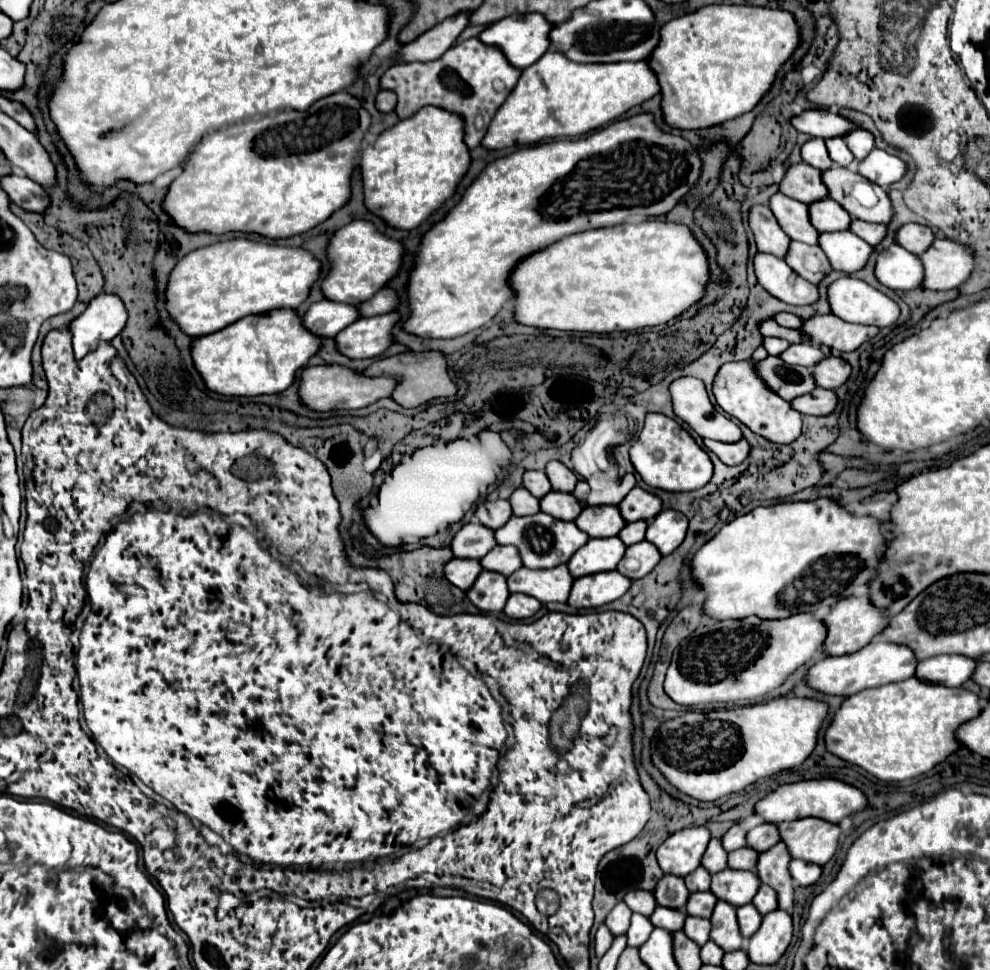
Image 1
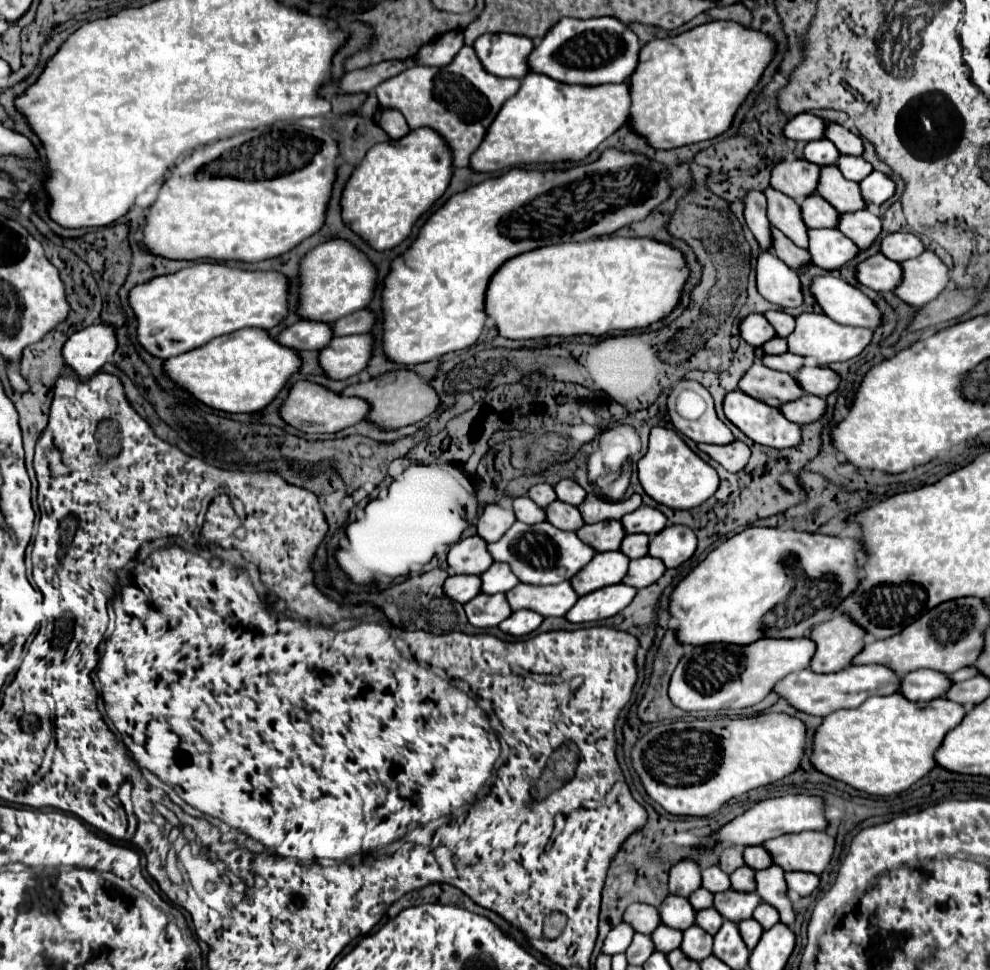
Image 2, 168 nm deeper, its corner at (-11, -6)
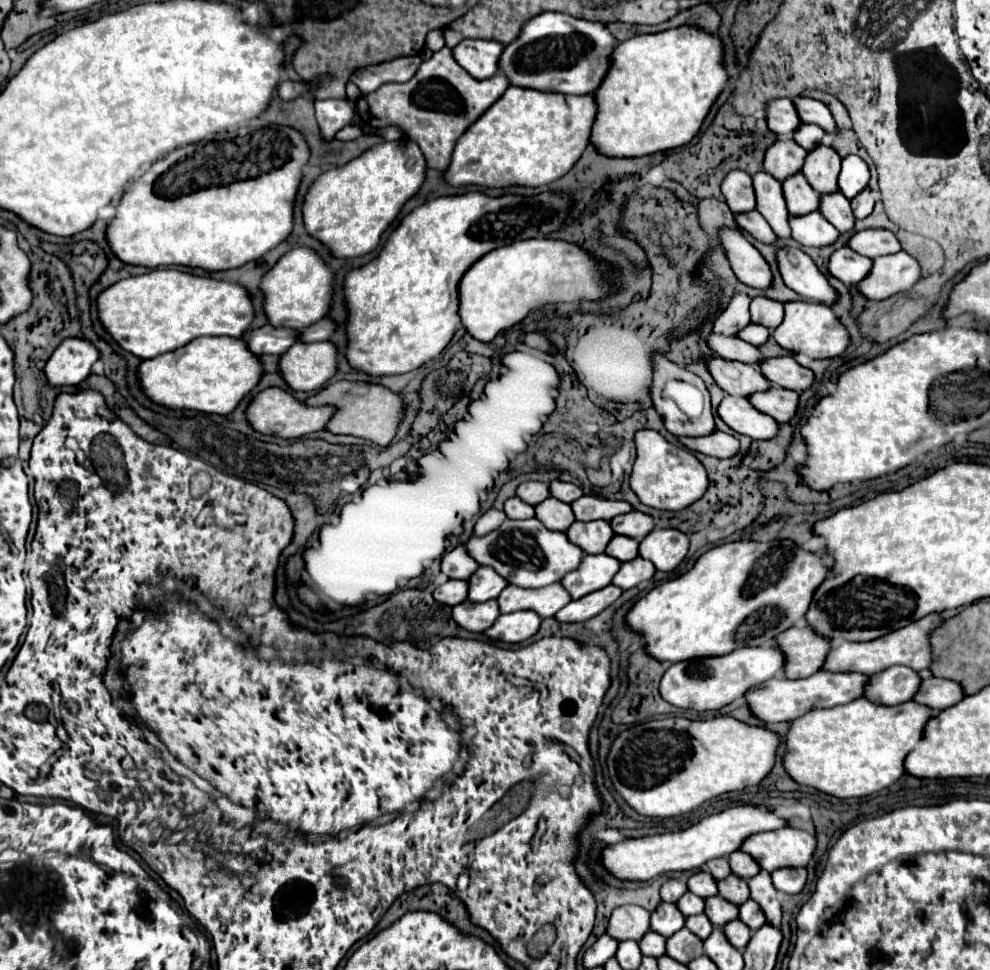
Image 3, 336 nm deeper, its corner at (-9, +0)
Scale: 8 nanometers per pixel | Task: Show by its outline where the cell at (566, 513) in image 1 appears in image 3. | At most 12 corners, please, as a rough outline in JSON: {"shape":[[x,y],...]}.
{"shape":[[556,497],[536,505],[536,517],[552,531],[576,521],[572,507]]}

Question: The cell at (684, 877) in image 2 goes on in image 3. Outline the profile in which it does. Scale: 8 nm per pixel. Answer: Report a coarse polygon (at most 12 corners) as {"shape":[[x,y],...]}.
{"shape":[[668,879],[660,889],[662,901],[676,903],[686,891],[686,881]]}

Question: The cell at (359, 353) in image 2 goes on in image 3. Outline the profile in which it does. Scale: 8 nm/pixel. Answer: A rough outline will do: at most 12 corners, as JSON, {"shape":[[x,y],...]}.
{"shape":[[332,341],[296,343],[280,359],[292,391],[324,387],[338,369]]}

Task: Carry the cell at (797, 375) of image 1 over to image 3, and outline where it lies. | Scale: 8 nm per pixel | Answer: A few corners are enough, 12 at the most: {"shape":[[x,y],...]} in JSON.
{"shape":[[708,359],[728,395],[770,389],[762,371],[740,361]]}

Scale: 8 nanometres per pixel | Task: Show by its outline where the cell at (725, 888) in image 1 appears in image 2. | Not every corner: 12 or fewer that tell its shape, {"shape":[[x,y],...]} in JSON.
{"shape":[[724,891],[714,909],[728,921],[750,919],[760,897]]}

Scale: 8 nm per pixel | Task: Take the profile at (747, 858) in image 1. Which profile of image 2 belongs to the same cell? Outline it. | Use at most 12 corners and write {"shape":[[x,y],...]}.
{"shape":[[746,865],[730,875],[730,887],[740,893],[756,889],[754,871]]}

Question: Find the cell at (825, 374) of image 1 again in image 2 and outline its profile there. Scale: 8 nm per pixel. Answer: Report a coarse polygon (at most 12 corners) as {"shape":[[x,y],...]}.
{"shape":[[802,367],[794,375],[804,393],[826,397],[840,377],[824,367]]}

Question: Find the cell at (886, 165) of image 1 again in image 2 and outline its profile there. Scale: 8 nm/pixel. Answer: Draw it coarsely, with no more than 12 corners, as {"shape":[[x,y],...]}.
{"shape":[[880,171],[860,181],[866,207],[892,197],[894,181]]}

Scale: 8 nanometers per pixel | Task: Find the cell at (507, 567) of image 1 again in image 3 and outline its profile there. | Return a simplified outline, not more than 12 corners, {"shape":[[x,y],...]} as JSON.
{"shape":[[492,567],[468,579],[468,599],[496,599],[508,585]]}

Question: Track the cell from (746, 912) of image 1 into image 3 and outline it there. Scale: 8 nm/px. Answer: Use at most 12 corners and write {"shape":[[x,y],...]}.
{"shape":[[740,919],[724,925],[724,931],[736,949],[744,951],[750,927]]}

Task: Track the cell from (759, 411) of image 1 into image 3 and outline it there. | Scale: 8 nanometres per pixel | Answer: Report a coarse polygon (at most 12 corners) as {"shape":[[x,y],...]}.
{"shape":[[726,395],[722,421],[752,439],[772,439],[780,423],[746,397]]}

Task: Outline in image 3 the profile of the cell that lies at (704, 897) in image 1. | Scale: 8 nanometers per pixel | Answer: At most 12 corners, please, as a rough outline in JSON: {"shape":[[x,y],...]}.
{"shape":[[704,913],[688,917],[686,927],[700,939],[712,933],[714,925]]}

